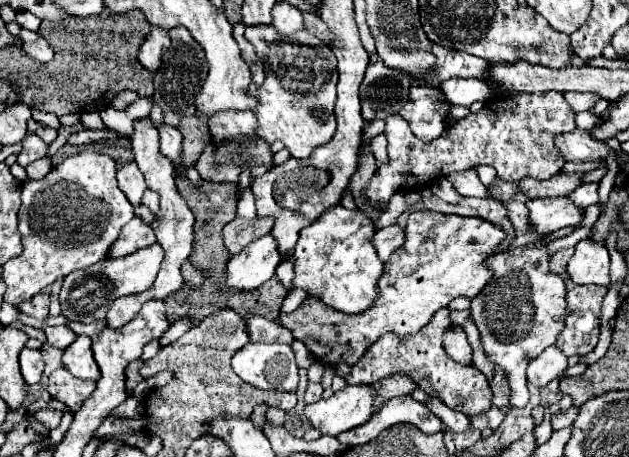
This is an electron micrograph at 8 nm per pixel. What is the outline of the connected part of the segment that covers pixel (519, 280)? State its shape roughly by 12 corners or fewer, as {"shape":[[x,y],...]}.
{"shape":[[546,247],[486,257],[472,299],[488,361],[528,403],[526,367],[554,345],[566,285]]}

